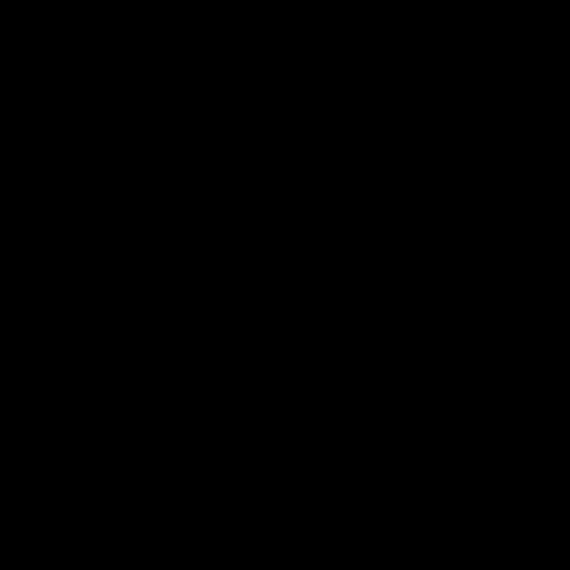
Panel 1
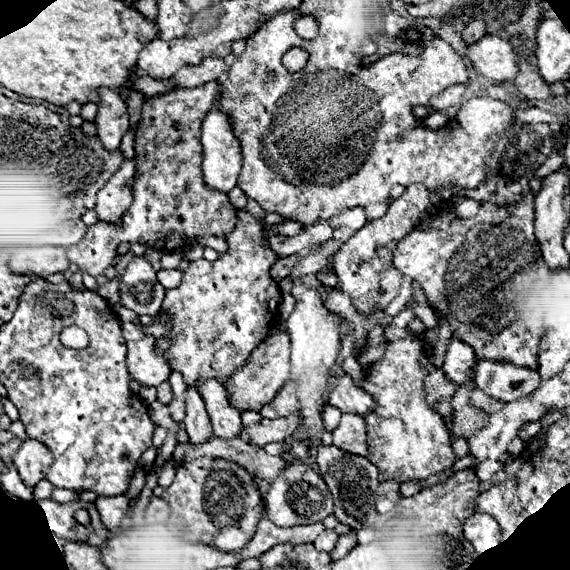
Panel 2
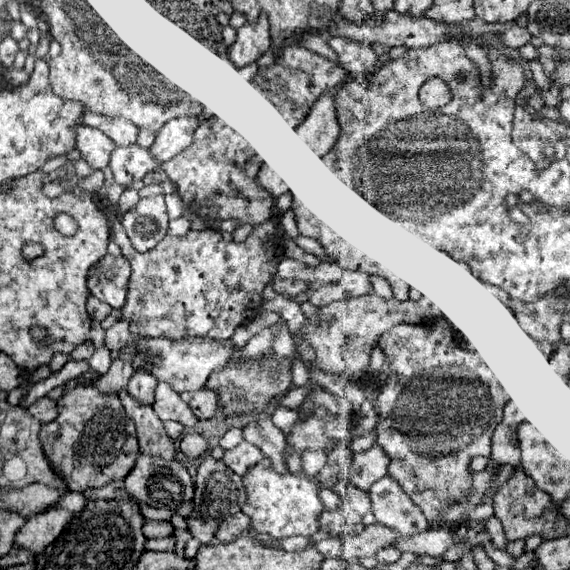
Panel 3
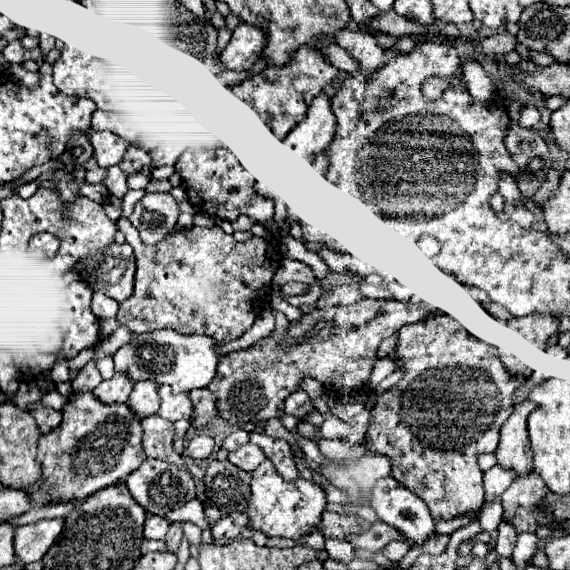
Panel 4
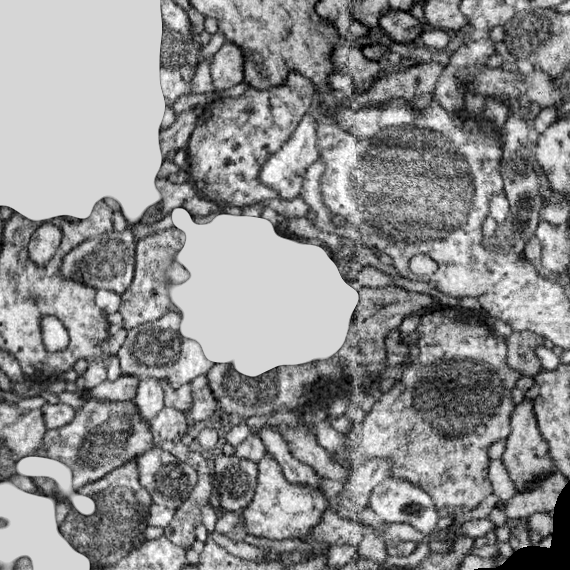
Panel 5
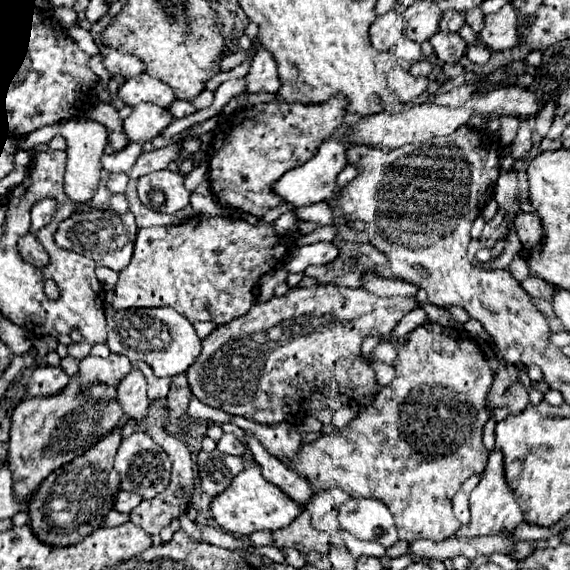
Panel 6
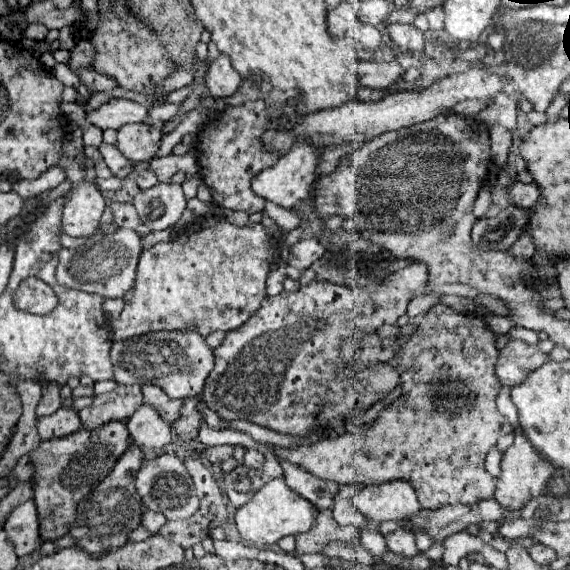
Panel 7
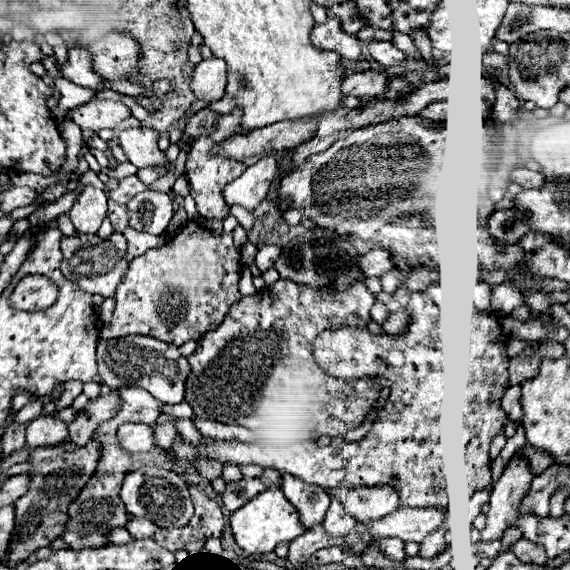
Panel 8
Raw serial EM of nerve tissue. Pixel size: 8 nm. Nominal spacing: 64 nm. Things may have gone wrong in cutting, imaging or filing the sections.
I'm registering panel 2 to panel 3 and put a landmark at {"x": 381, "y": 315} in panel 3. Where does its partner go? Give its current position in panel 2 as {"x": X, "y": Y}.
{"x": 383, "y": 238}

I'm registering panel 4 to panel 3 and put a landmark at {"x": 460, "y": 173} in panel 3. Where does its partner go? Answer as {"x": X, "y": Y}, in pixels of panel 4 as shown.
{"x": 453, "y": 175}

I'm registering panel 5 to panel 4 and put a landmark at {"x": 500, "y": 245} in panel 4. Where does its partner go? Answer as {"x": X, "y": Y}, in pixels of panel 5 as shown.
{"x": 497, "y": 269}

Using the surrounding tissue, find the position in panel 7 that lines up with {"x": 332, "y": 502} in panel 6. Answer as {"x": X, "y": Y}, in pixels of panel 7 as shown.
{"x": 355, "y": 490}

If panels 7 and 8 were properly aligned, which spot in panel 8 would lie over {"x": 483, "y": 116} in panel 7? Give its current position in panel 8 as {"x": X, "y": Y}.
{"x": 494, "y": 114}

